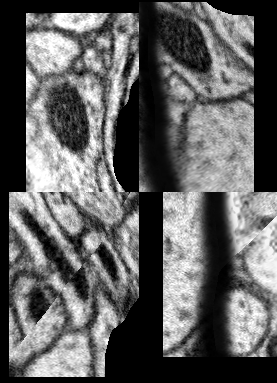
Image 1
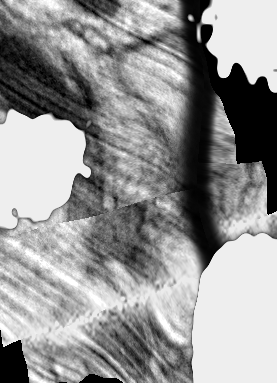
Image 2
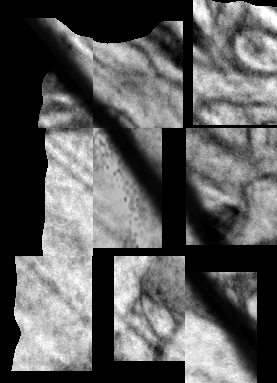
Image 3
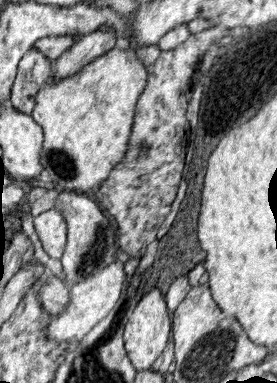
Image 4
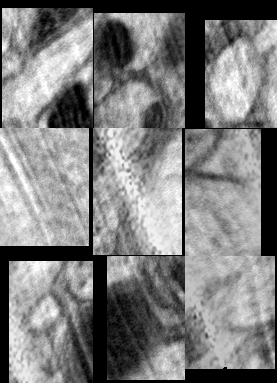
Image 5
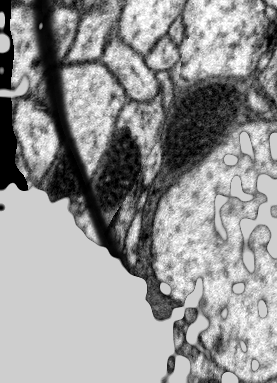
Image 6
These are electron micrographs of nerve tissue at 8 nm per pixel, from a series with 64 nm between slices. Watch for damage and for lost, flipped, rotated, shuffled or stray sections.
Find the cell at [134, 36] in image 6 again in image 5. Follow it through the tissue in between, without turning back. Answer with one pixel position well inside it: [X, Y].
[37, 271]

